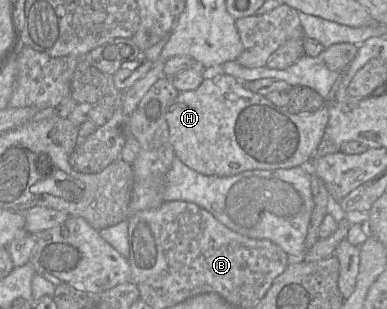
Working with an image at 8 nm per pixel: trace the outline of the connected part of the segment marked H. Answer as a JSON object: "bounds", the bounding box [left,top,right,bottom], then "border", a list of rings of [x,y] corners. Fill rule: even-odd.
{"bounds":[165,73,329,177],"border":[[[223,73],[203,79],[195,90],[180,92],[166,109],[165,119],[169,127],[170,143],[177,158],[198,173],[228,177],[255,169],[306,166],[322,140],[329,113],[323,105],[313,113],[292,114],[287,107],[274,105],[265,96],[247,89],[243,82]]]}

